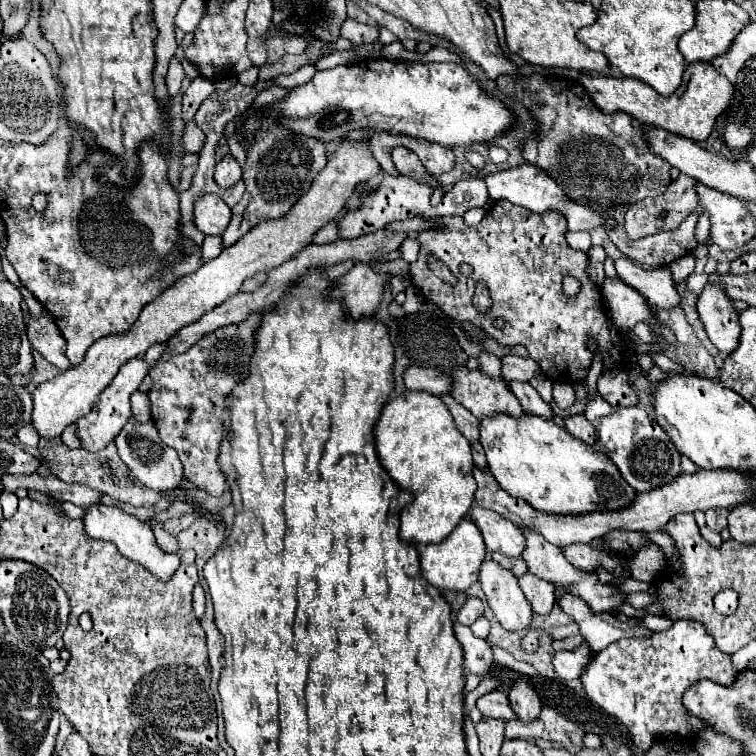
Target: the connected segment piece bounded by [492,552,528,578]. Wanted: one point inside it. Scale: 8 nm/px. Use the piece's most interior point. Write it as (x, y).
(517, 566)

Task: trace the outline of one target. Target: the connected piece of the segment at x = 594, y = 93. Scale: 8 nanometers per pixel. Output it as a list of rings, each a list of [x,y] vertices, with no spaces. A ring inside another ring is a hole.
[[[692,62],[686,66],[682,86],[672,96],[660,96],[652,86],[634,80],[634,78],[616,78],[616,76],[600,76],[600,74],[580,74],[580,84],[590,92],[594,104],[604,112],[626,112],[634,116],[640,124],[664,128],[672,134],[690,138],[694,142],[702,142],[710,136],[716,118],[728,108],[734,86],[722,76],[710,62]]]

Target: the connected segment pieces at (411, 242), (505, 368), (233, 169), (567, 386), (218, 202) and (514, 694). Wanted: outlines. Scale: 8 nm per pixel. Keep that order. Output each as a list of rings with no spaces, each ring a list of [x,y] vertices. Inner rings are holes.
[[[406,238],[406,240],[404,240],[404,244],[400,246],[402,258],[404,258],[404,260],[408,260],[408,262],[416,262],[418,250],[420,250],[420,242],[418,242],[416,238]]]
[[[514,354],[502,358],[502,376],[508,382],[512,382],[512,380],[530,382],[538,374],[540,374],[540,366],[532,358],[522,358],[522,356],[514,356]]]
[[[226,154],[218,164],[216,164],[216,182],[220,188],[230,188],[242,178],[242,168],[236,162],[232,154]]]
[[[554,382],[552,394],[554,394],[554,404],[558,408],[570,408],[574,404],[574,400],[576,400],[574,388],[572,388],[570,382]]]
[[[206,194],[194,204],[194,224],[206,236],[220,236],[230,222],[230,208],[218,196]]]
[[[518,676],[516,680],[512,680],[508,698],[510,698],[510,704],[516,712],[516,716],[522,722],[532,722],[534,718],[538,718],[542,704],[540,704],[538,692],[534,690],[534,682],[530,678]]]

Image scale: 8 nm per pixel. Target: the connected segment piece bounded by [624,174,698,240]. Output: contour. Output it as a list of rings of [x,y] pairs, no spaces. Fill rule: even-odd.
[[[680,174],[668,188],[666,192],[662,192],[660,196],[656,198],[644,198],[636,204],[630,206],[630,210],[626,212],[626,232],[630,238],[644,238],[644,236],[650,236],[650,234],[658,234],[658,232],[664,232],[664,230],[674,230],[680,226],[680,222],[692,214],[696,210],[696,204],[698,204],[698,198],[696,198],[696,180],[690,178],[688,174]]]

